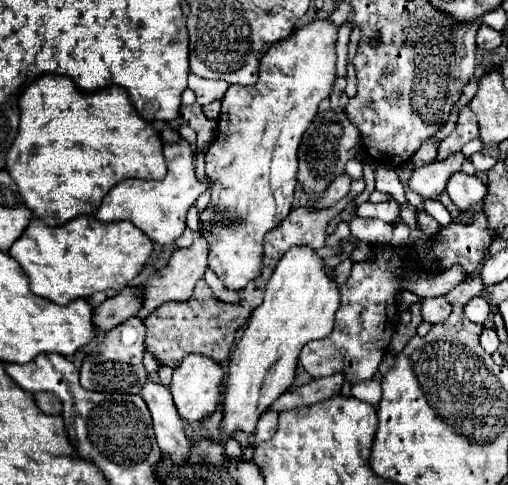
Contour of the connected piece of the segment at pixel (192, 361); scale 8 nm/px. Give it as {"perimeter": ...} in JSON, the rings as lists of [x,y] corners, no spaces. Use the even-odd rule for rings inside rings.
{"perimeter":[[[188,355],[184,357],[184,361],[174,369],[174,375],[172,375],[172,383],[170,383],[170,393],[174,397],[174,403],[176,403],[176,409],[180,413],[182,419],[186,421],[200,421],[204,415],[212,413],[218,405],[218,387],[222,383],[222,367],[204,357],[204,355]]]}

